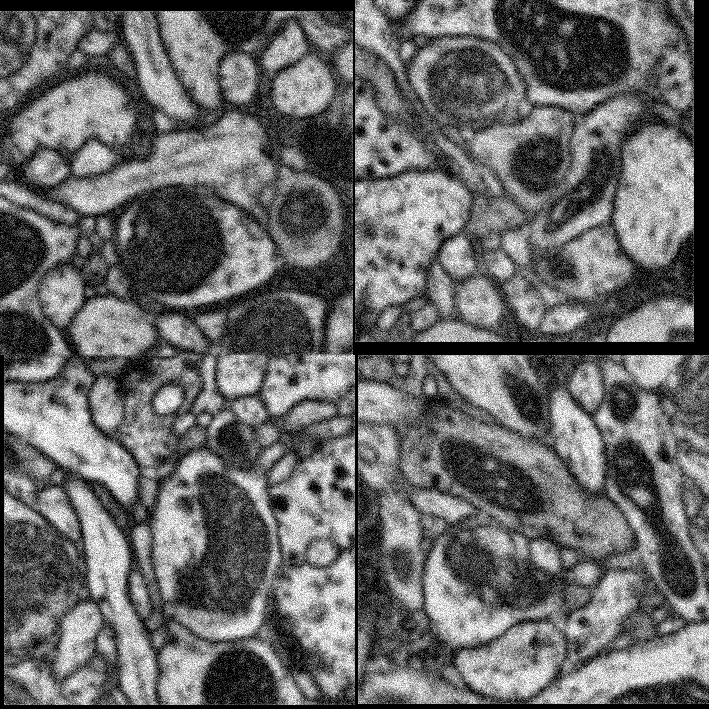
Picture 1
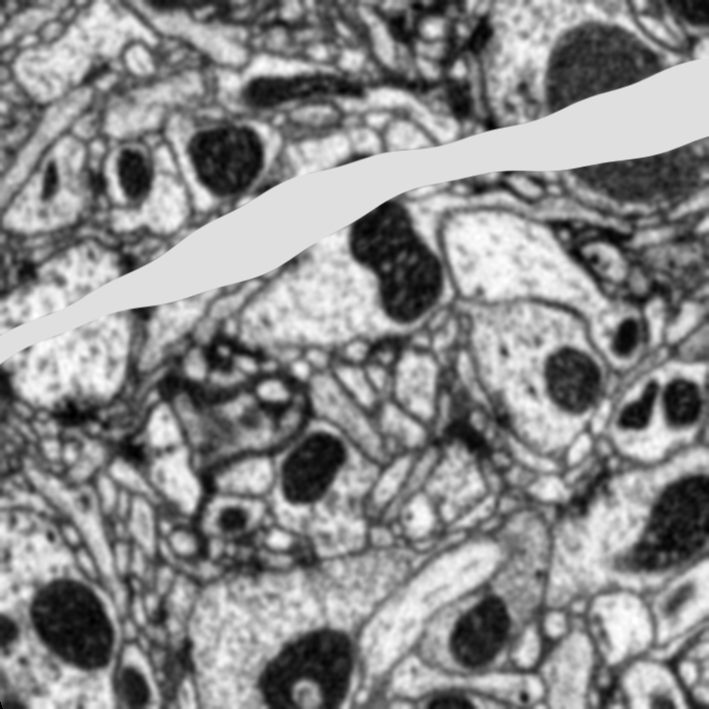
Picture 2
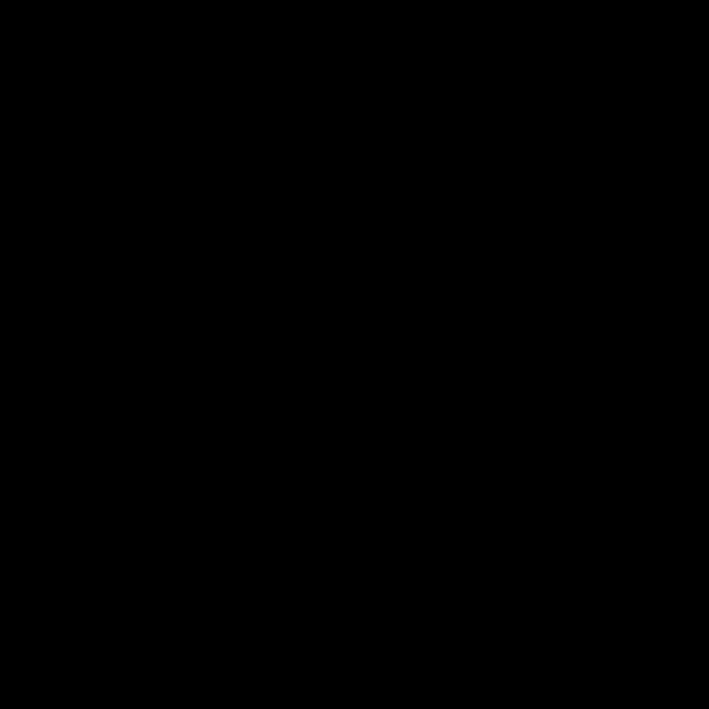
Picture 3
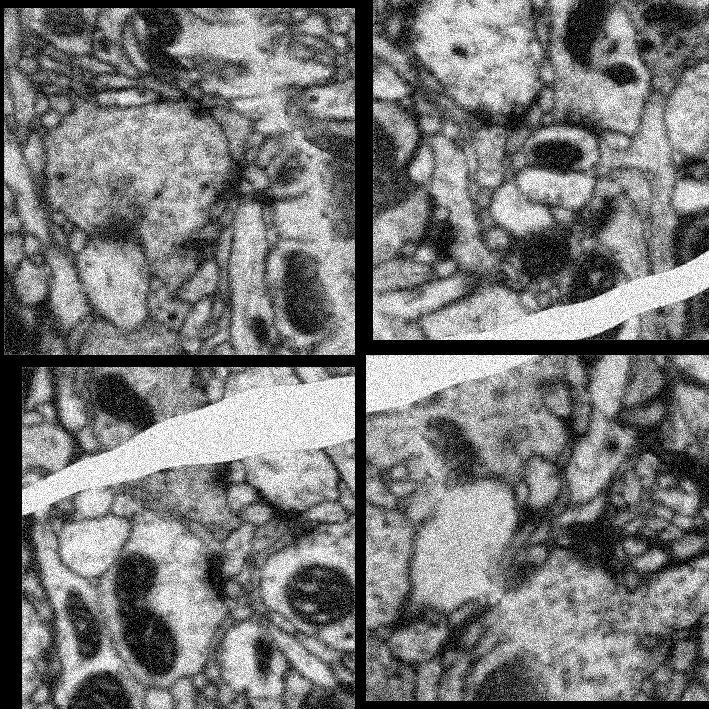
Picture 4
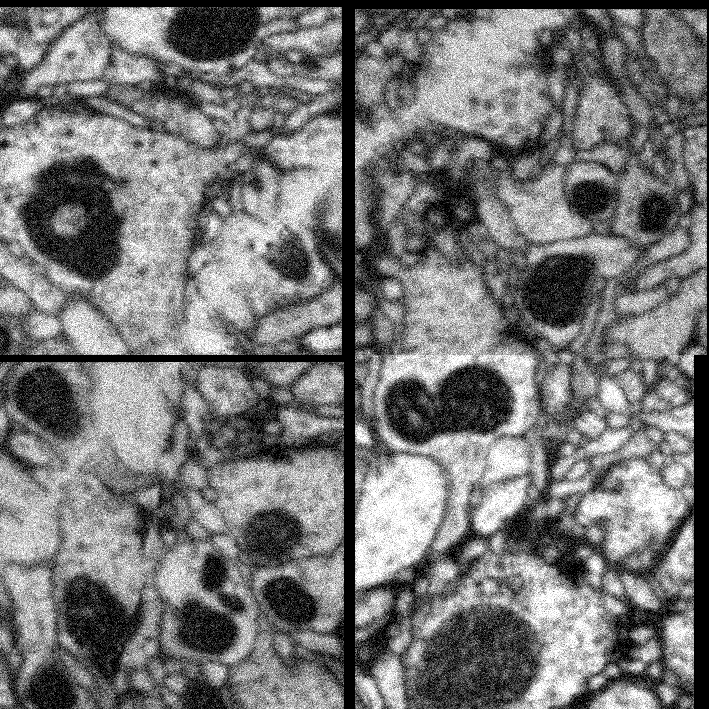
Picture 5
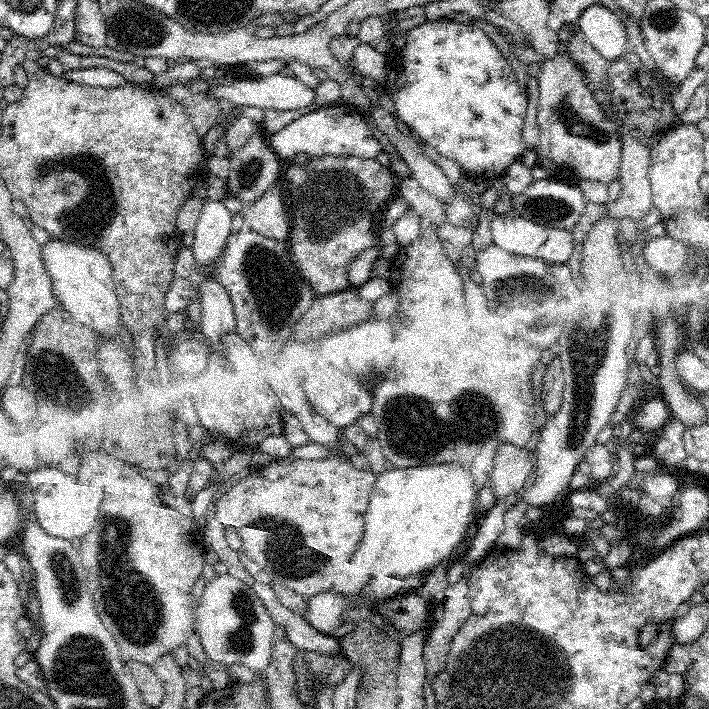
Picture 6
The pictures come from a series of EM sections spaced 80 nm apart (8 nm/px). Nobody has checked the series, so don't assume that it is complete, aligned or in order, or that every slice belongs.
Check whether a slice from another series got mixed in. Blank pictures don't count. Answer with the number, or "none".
1

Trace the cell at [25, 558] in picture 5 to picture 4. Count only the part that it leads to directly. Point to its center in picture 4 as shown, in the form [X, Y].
[88, 546]

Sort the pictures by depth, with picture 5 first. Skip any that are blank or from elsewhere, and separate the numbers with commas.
5, 2, 6, 4

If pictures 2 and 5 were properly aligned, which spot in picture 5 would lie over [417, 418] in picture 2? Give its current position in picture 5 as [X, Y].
[302, 377]

